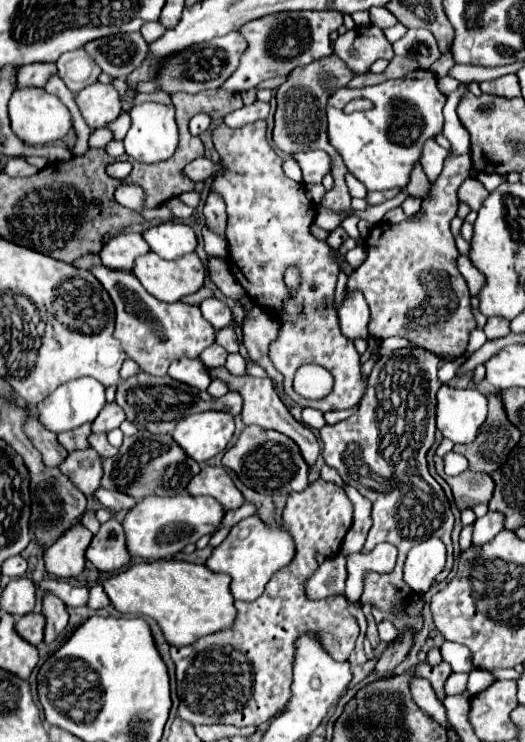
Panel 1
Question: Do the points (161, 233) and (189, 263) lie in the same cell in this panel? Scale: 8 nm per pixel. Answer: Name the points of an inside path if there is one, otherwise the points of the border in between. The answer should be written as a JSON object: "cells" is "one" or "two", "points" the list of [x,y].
{"cells":"two","points":[[151,251],[168,260],[195,252]]}

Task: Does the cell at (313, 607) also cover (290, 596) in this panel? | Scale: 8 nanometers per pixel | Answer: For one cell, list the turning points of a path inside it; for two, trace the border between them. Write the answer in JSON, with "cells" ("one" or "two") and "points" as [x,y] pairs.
{"cells":"one","points":[[294,612]]}

